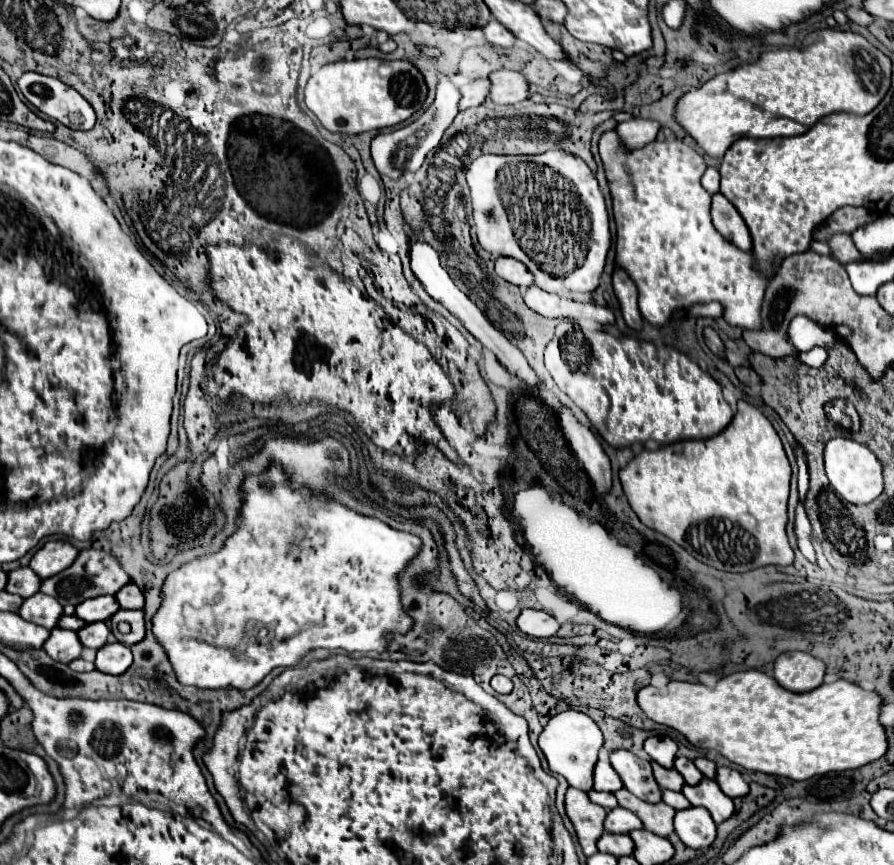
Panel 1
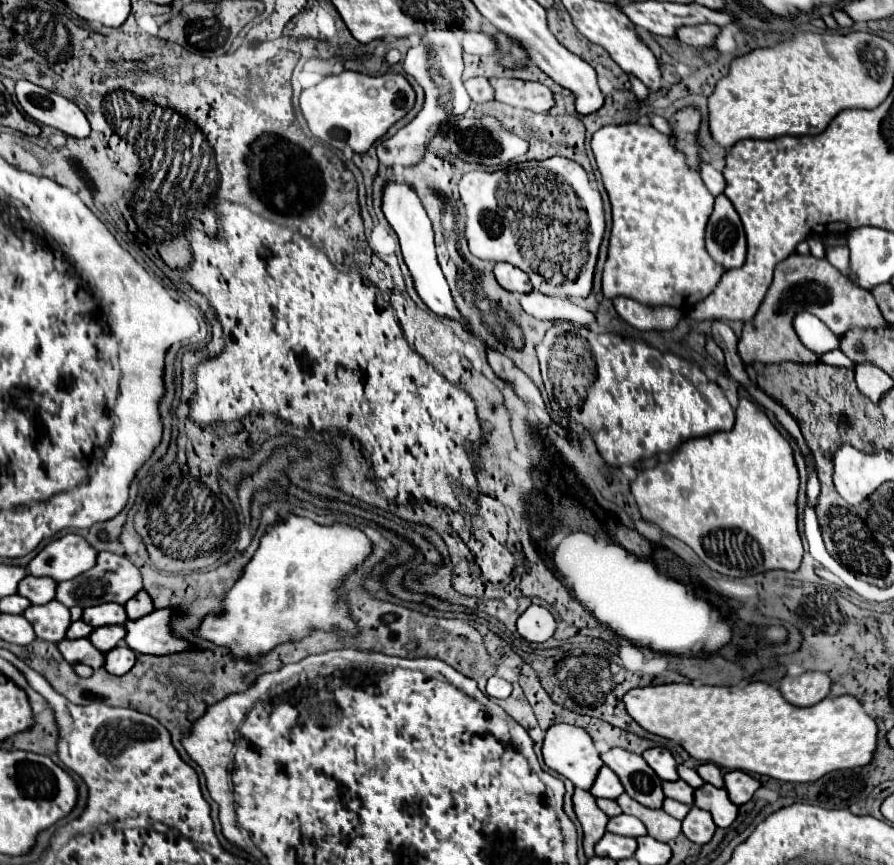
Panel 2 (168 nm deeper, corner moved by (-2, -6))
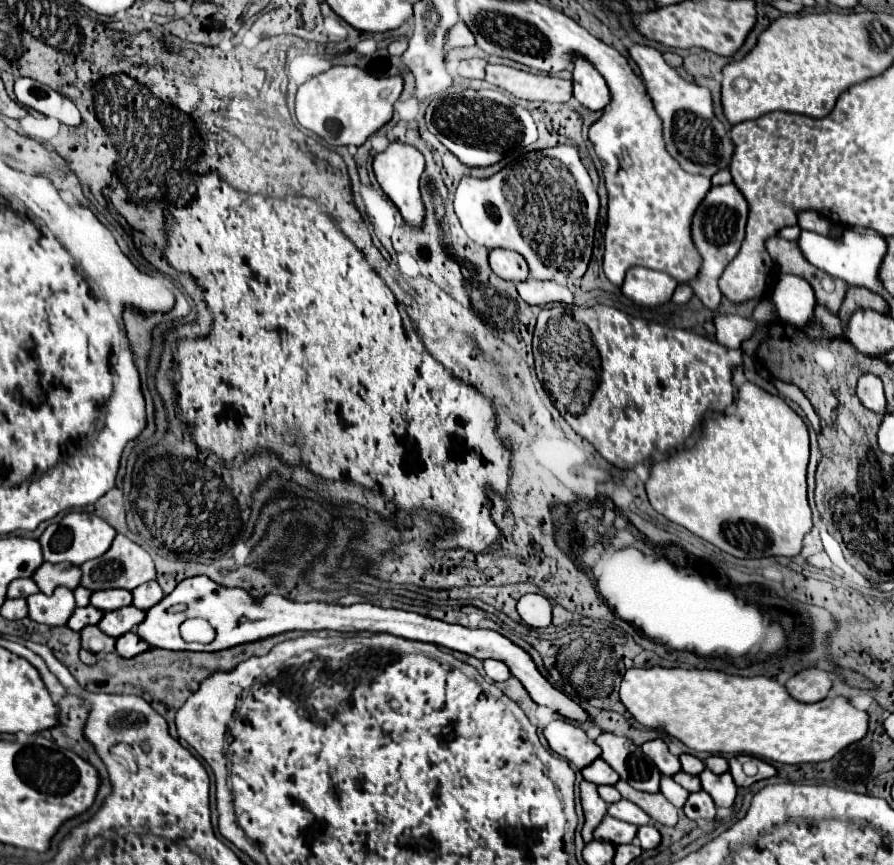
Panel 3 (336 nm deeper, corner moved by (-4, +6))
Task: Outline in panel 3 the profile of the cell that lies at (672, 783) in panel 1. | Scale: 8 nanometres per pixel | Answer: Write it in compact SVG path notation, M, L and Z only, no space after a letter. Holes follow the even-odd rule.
M677 772L673 776L673 780L677 784L681 784L687 792L699 792L701 790L701 782L699 782L699 776L693 776L693 774L687 774L687 772Z

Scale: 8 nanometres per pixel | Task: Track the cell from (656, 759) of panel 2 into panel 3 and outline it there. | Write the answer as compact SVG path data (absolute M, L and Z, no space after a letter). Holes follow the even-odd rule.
M651 740L651 742L645 742L643 746L643 752L655 762L655 766L661 770L661 774L665 776L673 776L681 770L681 764L679 764L679 758L673 756L669 752L669 748L665 746L663 740Z

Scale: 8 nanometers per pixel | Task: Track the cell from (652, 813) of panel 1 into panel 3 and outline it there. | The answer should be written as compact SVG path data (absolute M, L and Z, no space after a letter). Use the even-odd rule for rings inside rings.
M619 780L615 784L615 788L621 792L623 798L627 798L627 800L635 802L639 808L643 808L655 822L661 822L665 826L675 826L677 824L677 808L673 808L671 802L661 796L661 792L657 792L657 794L639 792L623 780Z

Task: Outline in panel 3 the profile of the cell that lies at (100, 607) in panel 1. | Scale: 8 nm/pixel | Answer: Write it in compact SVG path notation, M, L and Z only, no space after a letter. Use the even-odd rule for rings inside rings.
M115 588L115 590L97 590L93 592L91 596L91 604L103 612L109 612L109 610L119 610L123 606L129 606L133 602L133 596L131 592L123 590L123 588Z

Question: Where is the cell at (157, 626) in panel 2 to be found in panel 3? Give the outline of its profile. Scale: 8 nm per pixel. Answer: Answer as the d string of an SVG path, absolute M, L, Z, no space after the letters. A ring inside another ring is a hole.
M195 576L183 580L169 596L165 596L159 604L147 610L147 618L137 626L139 638L147 640L151 646L157 648L167 648L167 650L195 650L195 652L217 652L225 648L233 648L237 644L247 644L247 642L257 642L275 634L283 634L289 630L337 630L337 632L389 632L393 636L401 636L407 640L419 640L419 642L431 642L437 646L445 646L451 650L465 652L469 656L475 656L479 660L495 658L501 660L509 666L511 674L521 680L529 696L541 704L551 708L553 712L561 714L563 718L575 720L575 722L587 722L591 720L589 714L575 704L571 698L567 698L563 692L553 688L537 670L535 662L531 656L513 644L509 638L505 638L499 632L493 630L471 630L465 626L457 624L447 624L435 618L427 618L415 612L405 612L397 608L383 608L371 602L361 602L353 606L341 606L341 604L325 604L325 602L293 602L287 600L279 594L267 594L263 598L253 598L247 594L243 588L225 588L221 584L215 584L207 576ZM187 618L205 618L213 630L215 630L215 640L209 644L189 644L181 638L179 626Z

